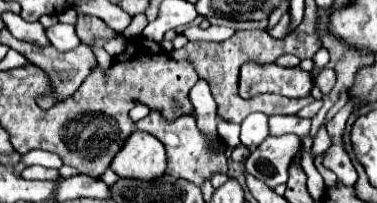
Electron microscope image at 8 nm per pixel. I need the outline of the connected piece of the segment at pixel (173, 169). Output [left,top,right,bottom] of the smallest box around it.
[135,110,227,186]

